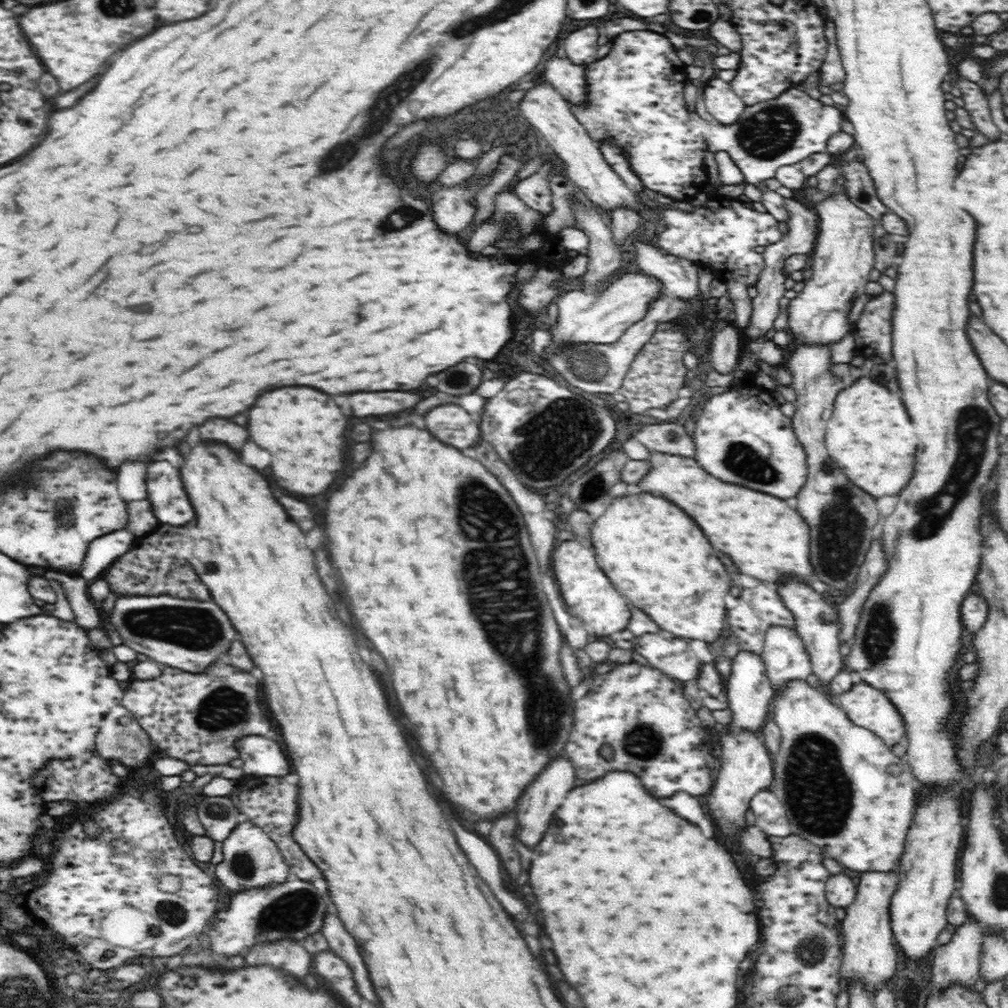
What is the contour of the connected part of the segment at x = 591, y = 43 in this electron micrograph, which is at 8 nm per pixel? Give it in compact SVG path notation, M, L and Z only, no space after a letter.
M586 26L576 30L564 38L564 52L566 58L576 65L588 64L596 58L598 52L598 28Z

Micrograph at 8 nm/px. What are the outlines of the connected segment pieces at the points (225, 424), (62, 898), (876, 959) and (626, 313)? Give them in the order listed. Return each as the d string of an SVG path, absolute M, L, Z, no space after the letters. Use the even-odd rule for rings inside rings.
M212 418L208 420L206 424L202 424L198 428L200 432L200 440L202 442L220 442L220 444L226 444L234 450L242 450L244 442L248 440L248 430L230 422L230 420L224 420L224 418Z
M128 786L116 798L94 814L102 828L100 838L88 838L78 824L64 830L62 844L56 846L58 850L50 858L48 870L52 874L46 876L48 884L34 890L26 900L32 912L42 912L38 920L62 934L98 970L118 968L138 956L174 956L184 952L198 942L218 908L218 890L210 872L204 874L184 854L168 818L160 810L160 796L156 792L140 794ZM132 848L154 852L150 856L150 864L156 856L152 872L158 872L158 876L178 876L178 892L166 894L154 886L144 886L140 882L140 868L120 868L118 862L122 860L114 860L114 856L122 856Z
M898 871L888 873L870 872L860 874L857 878L857 895L855 902L845 909L846 918L841 922L844 936L844 954L842 957L842 976L846 980L864 980L866 986L876 990L880 984L888 982L898 964L898 950L891 932L890 906L892 895L899 884Z
M644 272L626 274L600 294L568 289L568 292L558 296L556 322L551 321L550 328L547 328L552 341L548 352L561 351L564 347L580 343L607 345L616 342L630 326L643 320L650 306L658 300L658 292L662 292L660 282L656 277L644 276Z

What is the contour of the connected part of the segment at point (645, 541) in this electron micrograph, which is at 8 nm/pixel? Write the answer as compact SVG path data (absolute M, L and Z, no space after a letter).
M648 491L624 495L610 504L606 514L595 519L591 528L591 544L599 567L608 575L615 589L636 608L646 612L662 632L688 642L703 640L713 643L722 636L727 616L724 596L730 590L730 576L716 558L714 548L702 530L678 506L670 504L664 497L652 496Z

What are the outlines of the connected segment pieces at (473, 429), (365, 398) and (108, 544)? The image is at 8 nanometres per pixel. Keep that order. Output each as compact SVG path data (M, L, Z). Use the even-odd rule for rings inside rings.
M456 404L438 406L430 410L424 420L430 434L434 434L444 444L456 446L458 450L472 446L480 438L478 424L470 418L466 410Z
M356 392L348 396L352 402L352 410L356 416L386 416L394 412L402 412L406 408L412 408L420 396L412 392Z
M128 528L106 534L104 538L96 538L96 542L92 542L92 546L88 548L84 566L80 568L82 570L80 576L86 580L98 578L110 564L132 548L132 542L134 542L134 534Z

